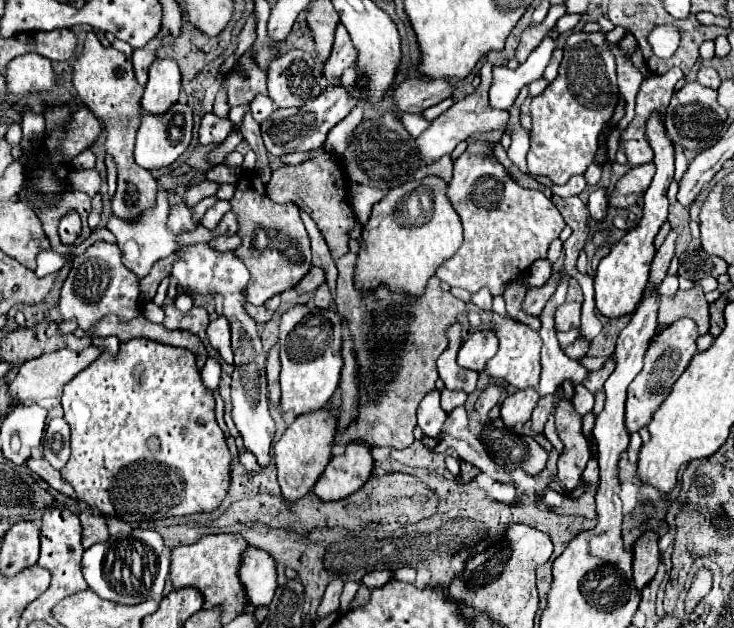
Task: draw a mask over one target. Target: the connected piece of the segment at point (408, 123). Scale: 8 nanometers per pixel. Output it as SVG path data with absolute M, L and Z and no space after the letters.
M414 113L400 115L400 121L402 121L404 129L406 129L412 137L418 137L418 135L428 127L428 121L426 121L422 115L414 115Z

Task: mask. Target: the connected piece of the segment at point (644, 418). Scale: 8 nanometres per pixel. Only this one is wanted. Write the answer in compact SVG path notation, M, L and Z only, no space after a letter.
M680 317L680 319L676 319L676 323L668 325L662 333L658 333L652 339L652 343L644 355L644 367L628 387L626 425L628 425L630 433L644 427L650 421L650 417L654 415L654 411L660 407L660 403L668 397L672 385L684 373L686 365L690 363L690 359L696 353L696 337L698 337L696 323L688 317Z

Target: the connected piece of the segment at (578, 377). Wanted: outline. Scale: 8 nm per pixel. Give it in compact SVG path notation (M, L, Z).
M562 273L560 285L556 289L556 293L550 297L550 301L546 303L540 319L542 319L542 377L540 377L540 385L538 385L538 393L540 395L550 395L556 393L556 387L562 381L572 381L574 385L580 385L586 377L588 377L588 369L584 369L584 365L580 363L580 359L570 359L558 345L556 339L556 329L554 329L554 311L560 303L564 303L566 299L566 287L568 287L568 275Z

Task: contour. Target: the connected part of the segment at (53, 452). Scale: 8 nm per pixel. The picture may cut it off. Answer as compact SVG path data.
M52 419L46 427L44 439L44 457L52 467L62 469L70 457L70 427L64 419Z

